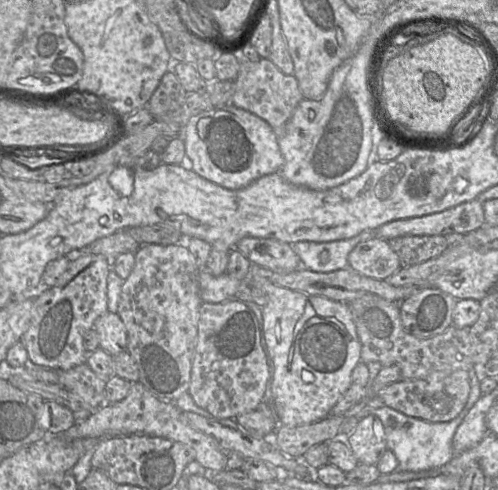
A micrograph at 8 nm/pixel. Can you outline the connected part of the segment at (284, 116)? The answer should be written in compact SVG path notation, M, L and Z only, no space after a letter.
M260 59L258 62L245 60L234 80L235 92L231 104L246 110L266 121L278 138L284 136L284 129L294 110L303 100L297 79L294 75L283 74L269 59Z

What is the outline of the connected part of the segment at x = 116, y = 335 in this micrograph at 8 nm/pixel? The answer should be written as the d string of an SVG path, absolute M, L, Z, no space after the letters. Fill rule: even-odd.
M107 311L93 325L98 334L99 347L111 356L127 350L127 331L117 313Z

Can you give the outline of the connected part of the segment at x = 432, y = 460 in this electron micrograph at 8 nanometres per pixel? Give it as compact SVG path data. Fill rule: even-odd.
M471 372L471 384L468 400L457 417L448 422L430 423L417 418L406 416L392 408L383 406L378 409L365 407L359 411L355 418L359 421L367 416L375 416L380 419L384 427L387 440L386 450L394 453L400 471L419 472L436 470L448 463L454 456L452 441L457 427L461 424L465 415L481 397L479 381Z

